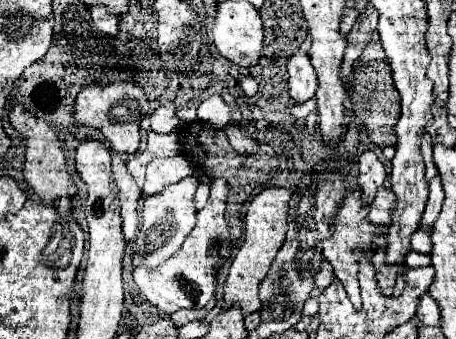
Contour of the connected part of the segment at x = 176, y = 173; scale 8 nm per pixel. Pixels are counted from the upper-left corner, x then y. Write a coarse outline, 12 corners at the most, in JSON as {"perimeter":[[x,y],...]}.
{"perimeter":[[186,156],[154,158],[142,192],[160,194],[194,174]]}

